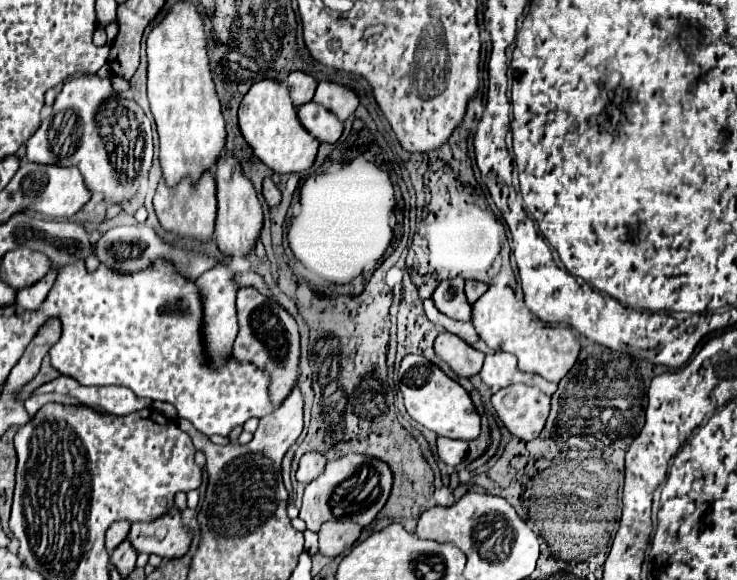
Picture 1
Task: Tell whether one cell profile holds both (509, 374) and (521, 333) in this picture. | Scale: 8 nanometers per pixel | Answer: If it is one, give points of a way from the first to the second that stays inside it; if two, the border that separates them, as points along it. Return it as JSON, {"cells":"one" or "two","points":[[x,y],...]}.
{"cells":"two","points":[[492,352],[512,353],[518,359],[517,367],[522,372],[537,374],[541,377],[544,377],[547,381],[558,384]]}

